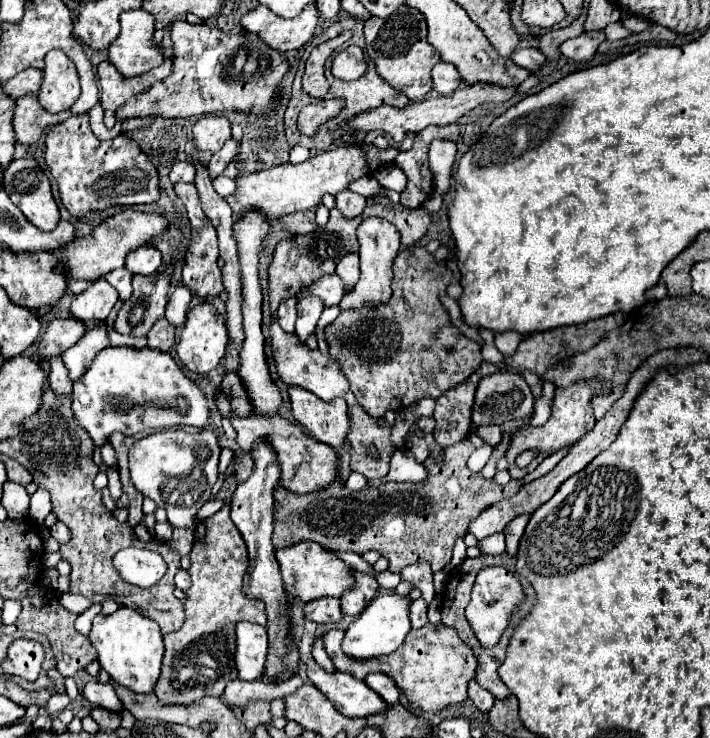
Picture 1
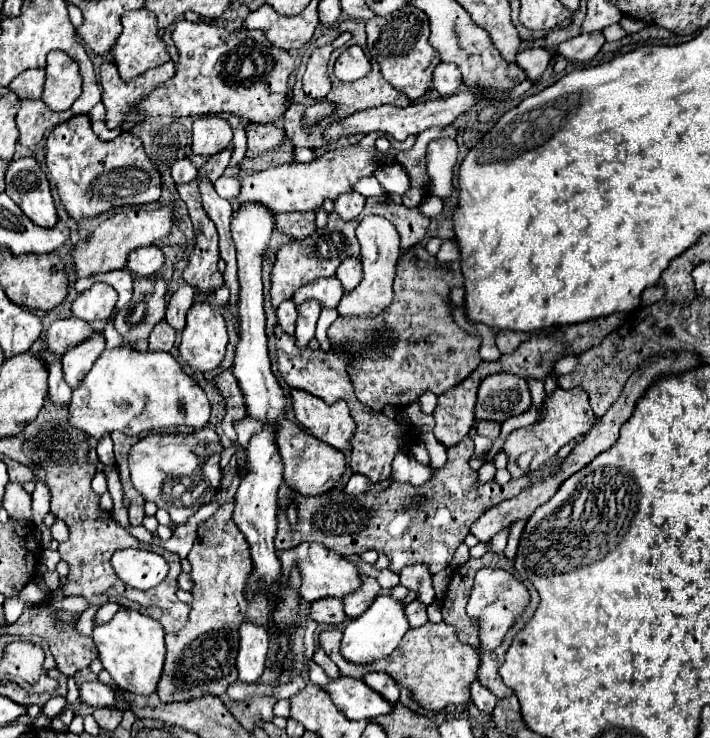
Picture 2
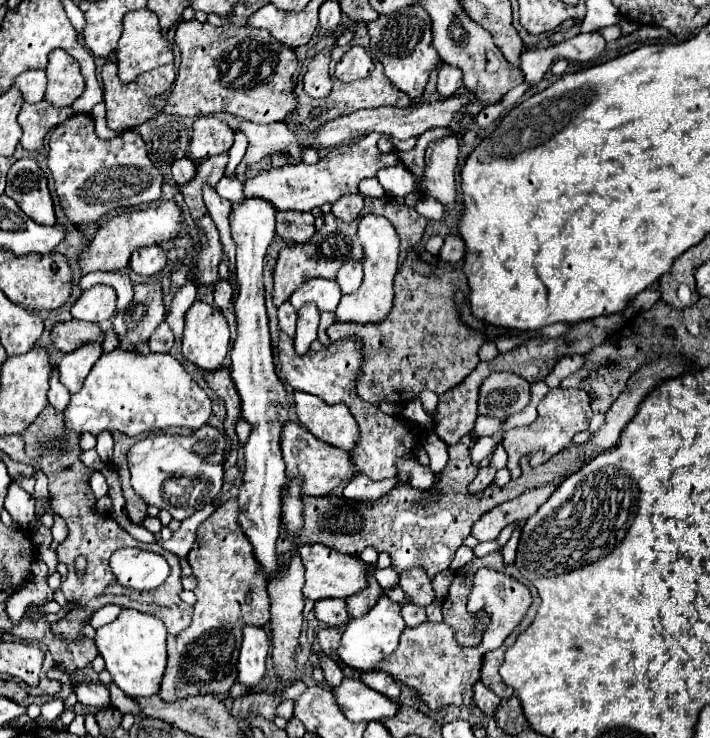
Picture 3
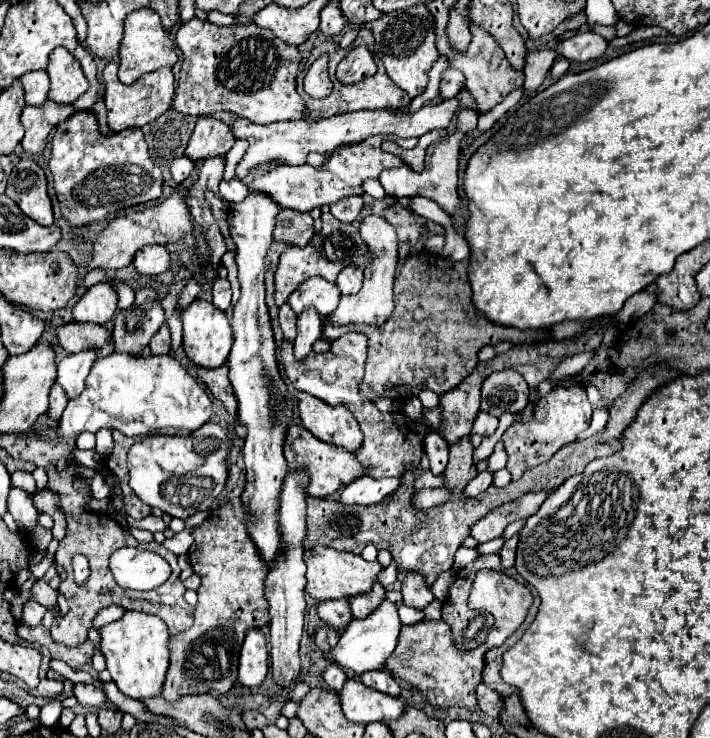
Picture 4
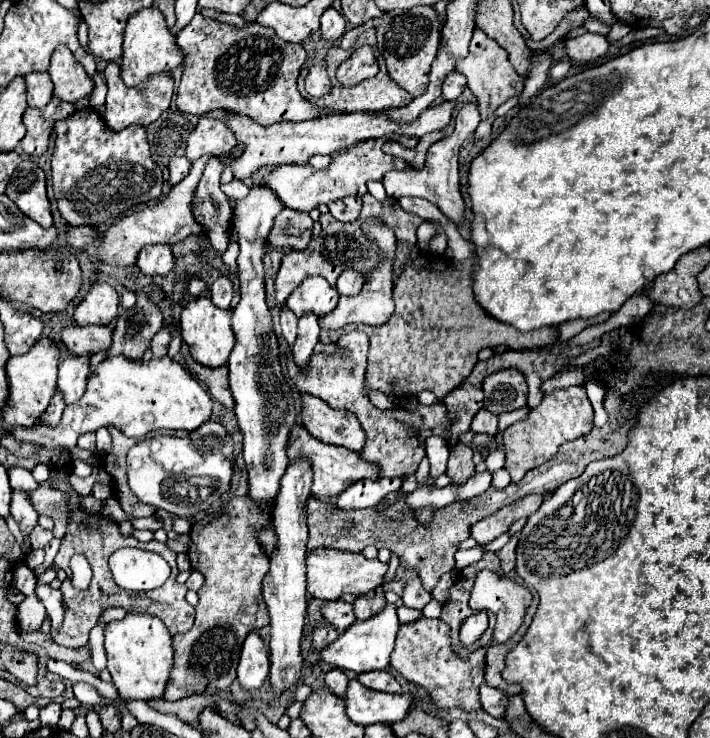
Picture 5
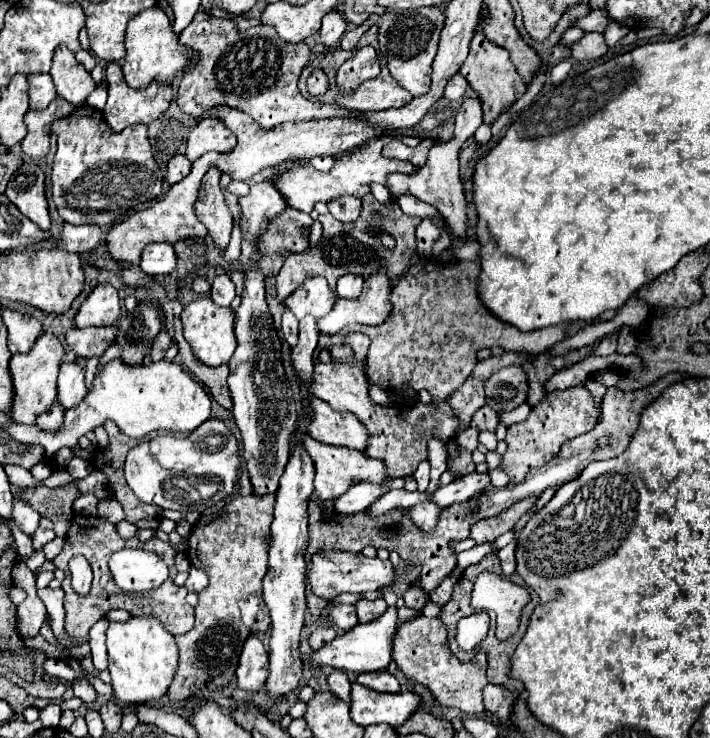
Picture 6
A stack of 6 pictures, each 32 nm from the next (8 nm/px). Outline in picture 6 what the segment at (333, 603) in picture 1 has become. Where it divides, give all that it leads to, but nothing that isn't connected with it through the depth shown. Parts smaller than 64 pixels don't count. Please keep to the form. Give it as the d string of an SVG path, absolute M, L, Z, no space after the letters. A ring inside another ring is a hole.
M342 604L342 606L336 606L332 612L330 612L330 618L334 620L334 624L348 632L352 630L356 624L358 624L358 616L356 616L356 608L354 606L348 606L348 604Z

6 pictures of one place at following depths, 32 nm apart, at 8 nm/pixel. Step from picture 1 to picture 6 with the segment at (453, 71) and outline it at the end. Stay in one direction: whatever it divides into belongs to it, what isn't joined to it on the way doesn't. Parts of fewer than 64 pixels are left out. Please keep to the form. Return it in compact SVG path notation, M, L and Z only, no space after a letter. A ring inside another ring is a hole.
M456 74L454 78L450 78L450 80L448 80L448 84L446 84L446 90L444 90L444 98L458 102L458 100L464 96L466 88L468 88L468 82L464 80L464 76Z

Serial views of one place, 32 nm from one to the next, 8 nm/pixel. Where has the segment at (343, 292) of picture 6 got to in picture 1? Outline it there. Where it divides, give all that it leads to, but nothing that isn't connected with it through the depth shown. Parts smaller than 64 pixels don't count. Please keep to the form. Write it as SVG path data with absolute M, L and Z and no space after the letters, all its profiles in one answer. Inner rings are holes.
M356 254L344 256L344 258L338 262L338 266L336 266L336 274L344 280L344 286L354 286L356 280L360 280L358 256L356 256Z

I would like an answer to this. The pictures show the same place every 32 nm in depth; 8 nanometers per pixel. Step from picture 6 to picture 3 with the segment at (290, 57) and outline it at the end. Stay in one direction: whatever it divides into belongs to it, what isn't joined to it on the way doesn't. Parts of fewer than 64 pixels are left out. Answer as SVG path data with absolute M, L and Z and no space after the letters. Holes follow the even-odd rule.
M180 22L176 28L176 44L182 52L180 70L172 86L172 94L166 100L156 100L156 106L164 106L162 112L178 114L178 116L208 116L212 112L230 112L238 118L270 124L286 120L298 108L298 96L292 86L292 78L298 70L298 54L294 48L284 48L284 44L276 44L270 32L248 28L248 26L212 26L208 22Z

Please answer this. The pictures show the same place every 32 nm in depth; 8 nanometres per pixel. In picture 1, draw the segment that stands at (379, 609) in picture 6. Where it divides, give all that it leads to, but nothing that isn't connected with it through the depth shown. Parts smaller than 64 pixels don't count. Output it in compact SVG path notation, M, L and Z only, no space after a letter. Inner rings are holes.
M356 572L356 586L352 590L348 590L340 602L342 602L342 612L346 616L358 616L360 612L364 612L364 608L376 598L380 586L376 582L374 576L370 574L362 574L362 572Z

